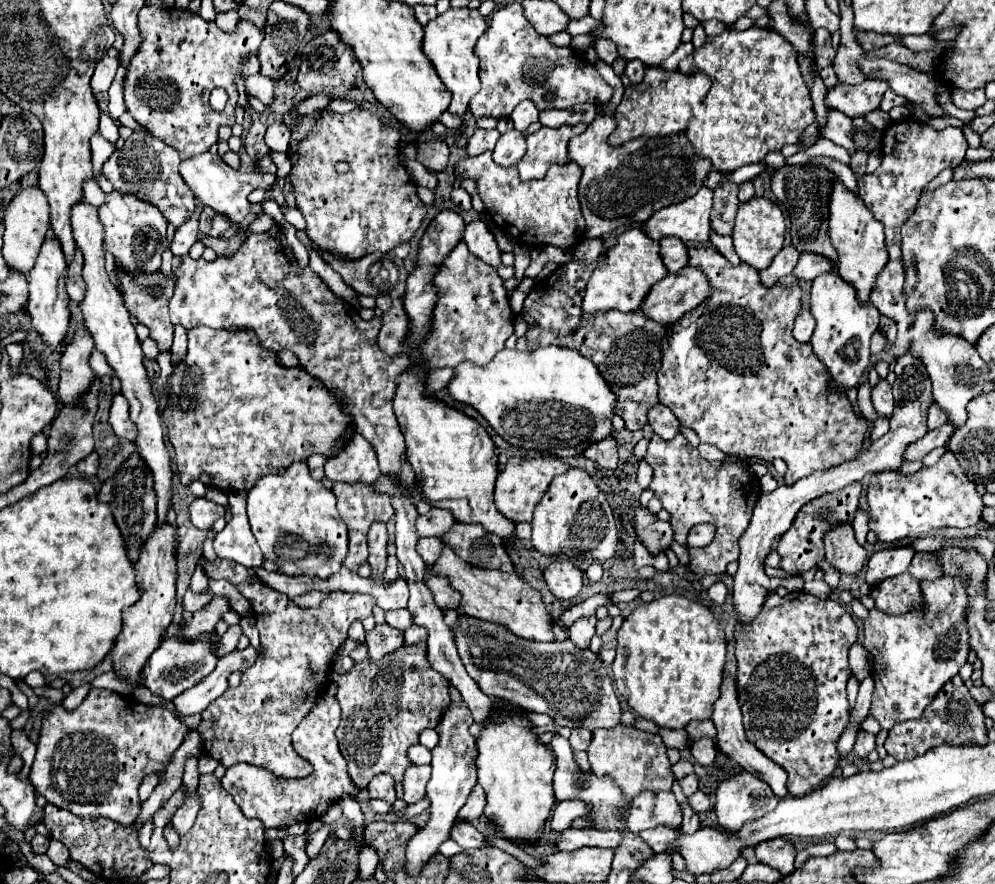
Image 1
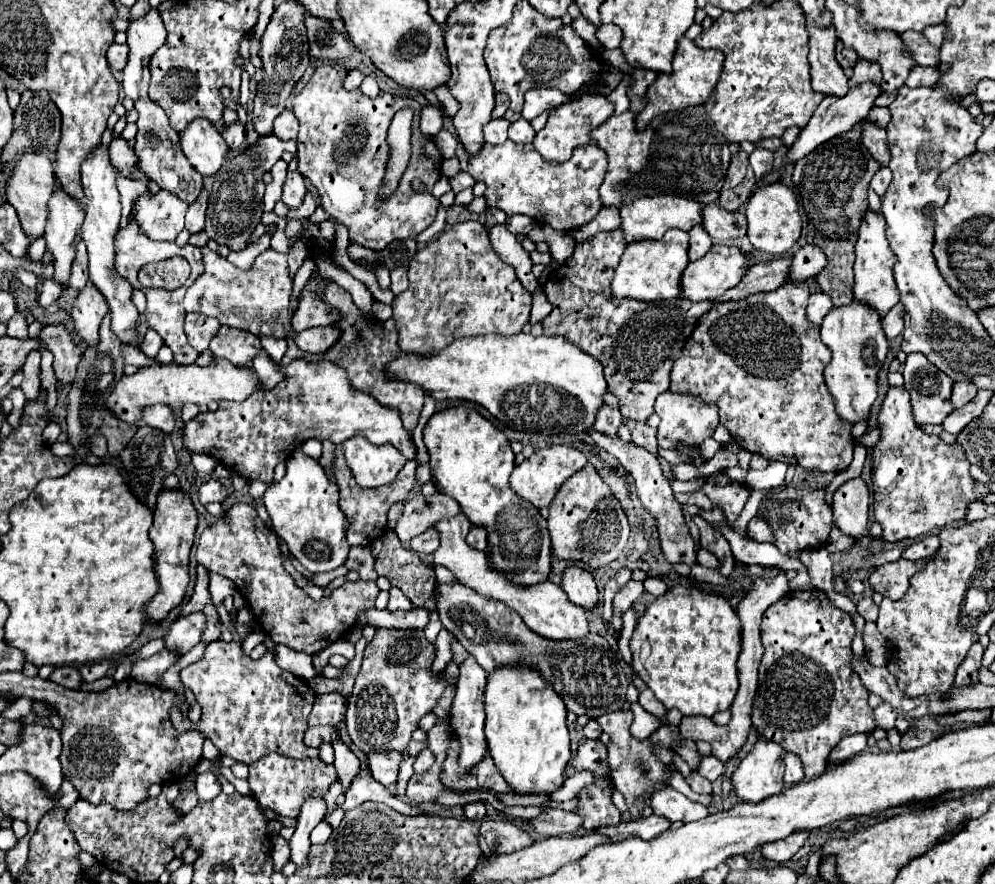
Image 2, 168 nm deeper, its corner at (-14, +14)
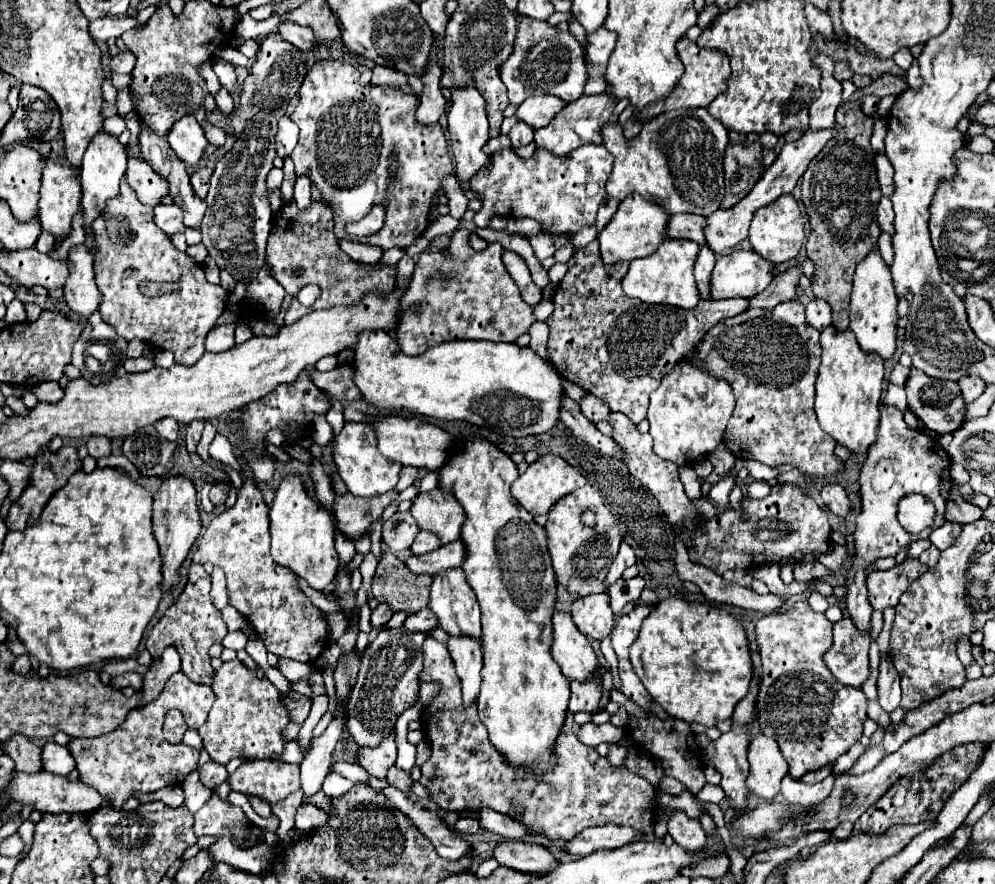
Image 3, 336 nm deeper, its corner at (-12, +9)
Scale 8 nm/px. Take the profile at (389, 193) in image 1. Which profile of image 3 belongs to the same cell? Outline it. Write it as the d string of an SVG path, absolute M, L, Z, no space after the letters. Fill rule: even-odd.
M334 59L318 61L308 71L300 87L300 103L290 115L290 119L300 127L300 141L292 151L292 161L296 165L296 175L306 175L320 189L322 199L334 213L334 233L338 239L348 239L356 243L366 243L388 251L392 247L404 249L412 245L428 227L428 213L432 195L440 189L444 175L454 173L454 163L446 149L446 139L440 125L420 125L414 117L418 109L418 97L394 87L374 87L358 83L360 71L348 63ZM396 153L400 169L398 177L392 181L388 177L388 157ZM376 203L386 203L384 227L370 237L354 237L346 233L346 223L360 221Z

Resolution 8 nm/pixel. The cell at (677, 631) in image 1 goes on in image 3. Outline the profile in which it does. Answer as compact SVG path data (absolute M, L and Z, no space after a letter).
M674 595L660 601L644 619L638 639L630 645L630 661L650 697L658 701L666 713L686 723L700 723L706 727L714 727L718 721L732 717L734 705L748 693L752 679L748 639L740 621L718 605L688 603Z

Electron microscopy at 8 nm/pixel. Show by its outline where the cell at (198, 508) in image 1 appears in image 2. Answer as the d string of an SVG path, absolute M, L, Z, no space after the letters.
M208 480L200 486L200 502L210 504L210 502L224 502L228 498L228 490L220 480Z

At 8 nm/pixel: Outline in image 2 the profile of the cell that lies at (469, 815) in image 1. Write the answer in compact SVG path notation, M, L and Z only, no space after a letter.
M474 802L474 804L466 804L464 806L464 816L468 820L482 820L486 816L486 808L484 802Z

